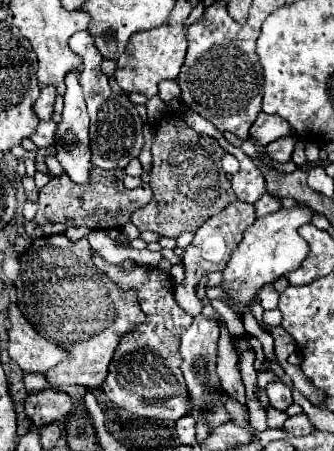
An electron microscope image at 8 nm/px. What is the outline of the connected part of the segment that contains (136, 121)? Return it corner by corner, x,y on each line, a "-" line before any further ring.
77,32
71,40
69,40
71,50
75,50
79,56
83,56
85,62
85,70
79,78
81,88
83,88
83,96
87,102
87,110
91,116
91,162
103,170
125,170
127,164
131,162
131,158
139,158
141,148
143,148
143,120
135,108
135,104
127,98
125,92
113,92
107,76
101,72
101,54
97,52
91,34
89,32

